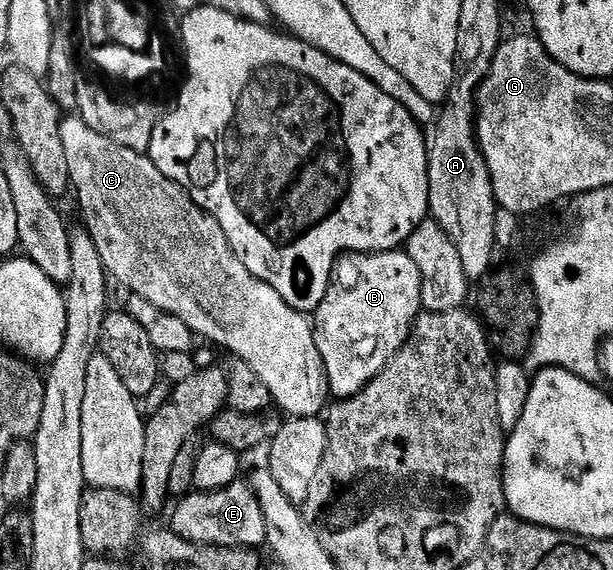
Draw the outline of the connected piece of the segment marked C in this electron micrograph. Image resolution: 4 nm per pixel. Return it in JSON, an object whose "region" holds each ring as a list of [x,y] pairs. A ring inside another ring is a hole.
{"region":[[[79,115],[65,116],[60,126],[72,189],[84,212],[83,224],[102,255],[109,278],[121,281],[129,294],[137,293],[162,311],[180,317],[197,338],[205,337],[205,342],[221,350],[229,349],[236,361],[247,363],[254,375],[266,383],[275,408],[285,409],[289,418],[320,417],[329,408],[330,394],[313,322],[290,307],[274,287],[250,272],[246,263],[238,259],[234,247],[230,247],[230,239],[226,239],[219,223],[198,207],[182,186],[166,179],[148,156],[106,139]]]}

